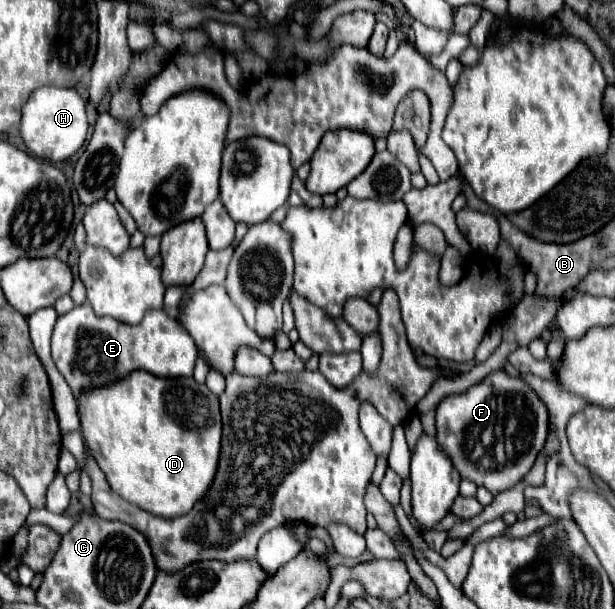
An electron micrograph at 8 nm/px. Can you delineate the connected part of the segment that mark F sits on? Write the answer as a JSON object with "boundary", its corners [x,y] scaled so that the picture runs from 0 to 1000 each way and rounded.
{"boundary":[[[808,608],[763,644],[720,654],[711,667],[707,690],[714,732],[733,749],[750,785],[763,785],[776,798],[811,811],[844,795],[870,762],[889,722],[886,703],[893,696],[893,680],[886,660],[850,624]]]}

